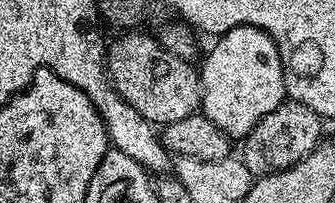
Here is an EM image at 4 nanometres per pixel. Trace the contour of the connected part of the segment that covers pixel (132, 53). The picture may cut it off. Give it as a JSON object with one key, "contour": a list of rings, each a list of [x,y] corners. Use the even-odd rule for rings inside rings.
{"contour":[[[128,31],[117,37],[106,49],[106,76],[138,115],[163,127],[200,109],[200,70],[192,61],[166,51],[155,36],[147,37],[144,31]]]}

